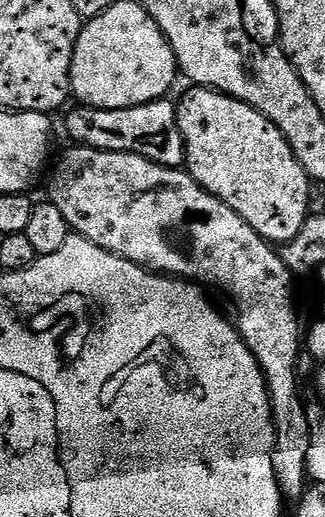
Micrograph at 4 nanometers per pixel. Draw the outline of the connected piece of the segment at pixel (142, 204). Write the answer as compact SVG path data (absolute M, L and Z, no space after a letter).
M78 144L68 145L68 150L60 156L50 167L51 183L47 186L46 197L57 208L57 212L61 212L61 216L65 216L68 227L78 237L89 240L93 244L97 244L101 248L105 248L109 253L121 256L125 260L137 263L144 270L158 272L163 276L178 276L183 280L190 280L195 284L202 284L204 287L212 286L215 290L220 290L225 297L231 301L231 310L235 313L233 317L233 325L235 331L241 336L243 343L249 348L249 352L257 360L257 364L263 373L263 379L267 385L267 401L271 407L271 421L269 430L275 433L275 439L269 445L269 453L271 455L271 463L273 464L273 476L279 485L279 492L284 499L299 500L309 490L309 479L306 470L306 457L308 455L308 433L306 431L304 399L299 399L299 378L295 375L295 361L299 358L299 346L301 350L301 326L299 330L299 318L295 315L295 290L291 287L291 277L293 271L286 262L283 261L280 251L276 249L272 243L266 242L257 232L253 232L253 228L249 228L249 224L245 224L245 220L241 220L241 216L237 216L237 212L233 212L233 208L229 208L229 204L225 204L221 200L217 200L207 190L202 190L196 182L183 168L172 168L170 166L162 166L156 162L151 162L147 158L142 158L136 154L126 154L125 152L113 152L112 150L91 150L88 146Z

